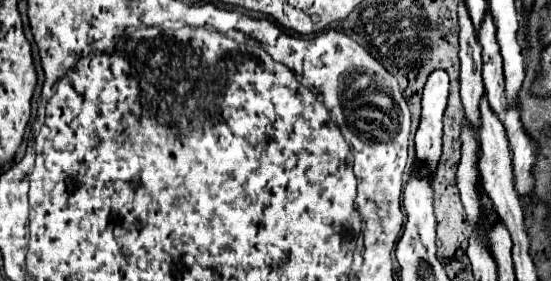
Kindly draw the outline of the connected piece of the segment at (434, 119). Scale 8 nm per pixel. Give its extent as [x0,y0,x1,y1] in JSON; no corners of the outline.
[415,70,449,174]

